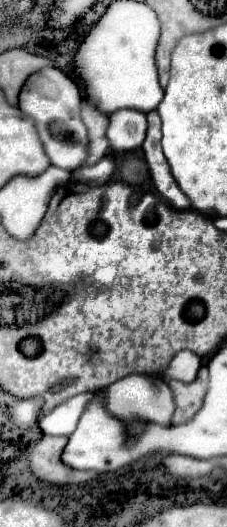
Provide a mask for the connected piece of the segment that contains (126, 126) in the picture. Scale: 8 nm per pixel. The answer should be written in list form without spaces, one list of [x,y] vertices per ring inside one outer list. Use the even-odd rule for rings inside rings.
[[[117,111],[111,115],[111,125],[107,129],[107,137],[111,141],[111,149],[117,153],[137,151],[145,141],[147,119],[139,111]]]

